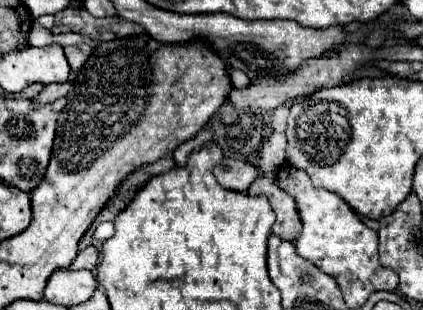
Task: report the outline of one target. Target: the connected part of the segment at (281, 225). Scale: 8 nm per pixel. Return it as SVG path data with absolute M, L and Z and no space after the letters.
M258 176L252 182L252 186L248 188L248 194L250 196L258 196L258 194L268 196L272 210L276 212L276 222L274 222L272 232L282 240L294 242L300 228L302 228L300 212L296 208L296 200L290 194L286 194L274 180L270 180L266 176Z

